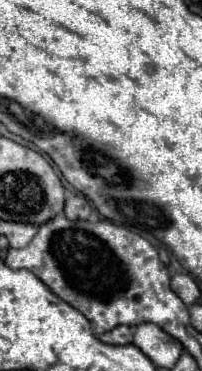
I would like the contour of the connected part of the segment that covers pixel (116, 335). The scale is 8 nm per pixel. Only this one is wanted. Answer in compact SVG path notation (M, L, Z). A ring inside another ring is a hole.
M119 325L119 327L103 333L99 339L103 343L111 343L111 345L129 345L133 339L133 329L127 325Z

